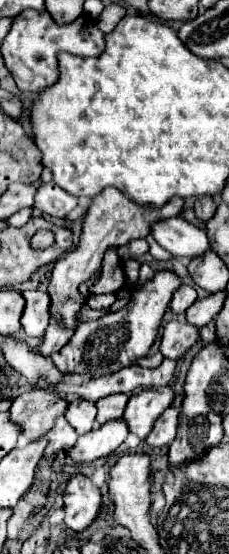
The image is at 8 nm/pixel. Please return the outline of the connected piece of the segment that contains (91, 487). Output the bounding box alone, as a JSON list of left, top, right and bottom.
[63,474,101,532]

